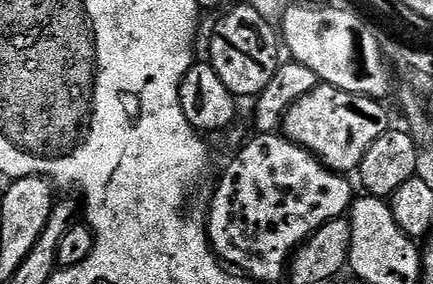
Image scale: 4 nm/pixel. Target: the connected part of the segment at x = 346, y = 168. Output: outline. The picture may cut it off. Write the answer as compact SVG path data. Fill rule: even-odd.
M320 82L305 94L305 98L293 102L289 114L285 114L281 132L294 144L312 152L332 172L351 174L358 169L365 150L389 131L387 112L383 107L371 96L358 96Z

